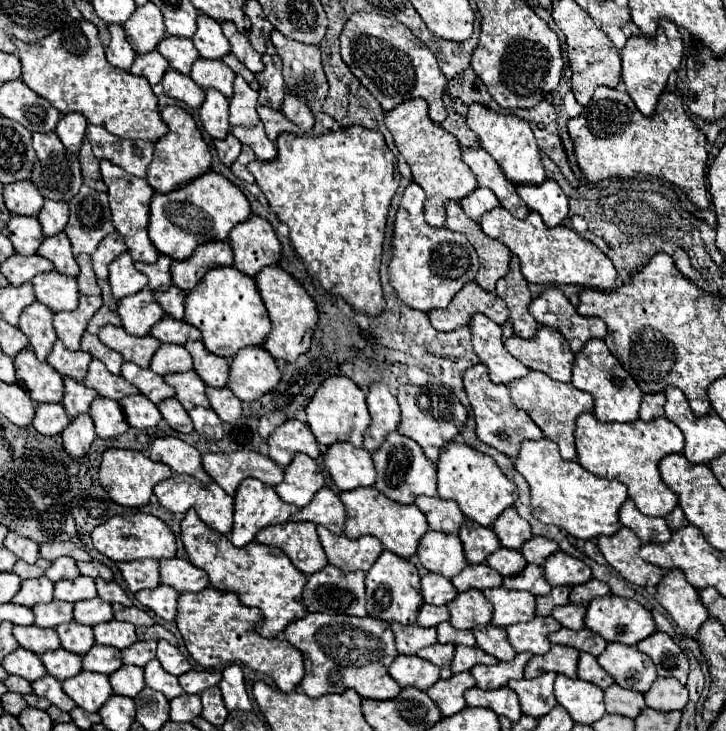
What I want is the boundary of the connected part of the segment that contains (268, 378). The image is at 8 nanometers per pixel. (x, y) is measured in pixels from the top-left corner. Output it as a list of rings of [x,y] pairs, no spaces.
[[[260,345],[246,347],[236,353],[230,365],[228,387],[242,401],[256,401],[272,391],[280,381],[280,371],[274,357]]]

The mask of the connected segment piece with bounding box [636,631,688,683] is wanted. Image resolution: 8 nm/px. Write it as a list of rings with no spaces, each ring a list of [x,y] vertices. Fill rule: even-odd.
[[[656,631],[652,637],[642,639],[636,647],[654,661],[658,677],[676,677],[680,683],[686,683],[686,677],[688,677],[688,657],[670,639],[668,633]]]

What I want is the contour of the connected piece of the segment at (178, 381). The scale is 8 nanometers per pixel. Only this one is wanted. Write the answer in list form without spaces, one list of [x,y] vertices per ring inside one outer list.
[[[194,369],[186,373],[168,373],[166,383],[176,389],[176,399],[190,411],[192,407],[210,407],[208,397],[206,397],[206,385],[204,381],[194,373]]]

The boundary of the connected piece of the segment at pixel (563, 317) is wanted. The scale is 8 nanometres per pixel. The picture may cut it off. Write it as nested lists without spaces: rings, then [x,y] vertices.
[[[556,287],[546,289],[540,297],[530,303],[530,313],[540,325],[552,325],[568,341],[574,353],[580,353],[588,339],[604,339],[606,323],[598,317],[582,317],[576,313],[572,303]]]

